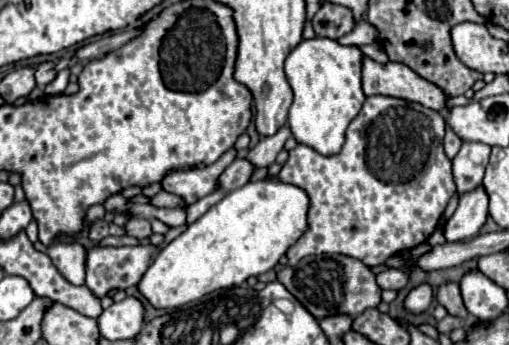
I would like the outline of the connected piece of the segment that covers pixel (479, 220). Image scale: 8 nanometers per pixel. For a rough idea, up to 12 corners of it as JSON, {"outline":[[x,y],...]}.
{"outline":[[480,186],[460,198],[444,228],[446,242],[474,238],[488,218]]}

